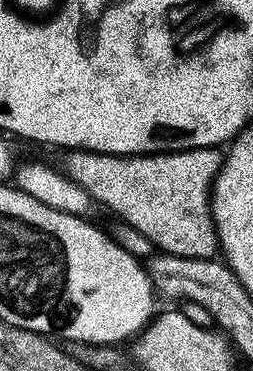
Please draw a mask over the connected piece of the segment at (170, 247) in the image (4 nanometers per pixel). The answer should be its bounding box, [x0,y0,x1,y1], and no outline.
[61,147,224,259]

